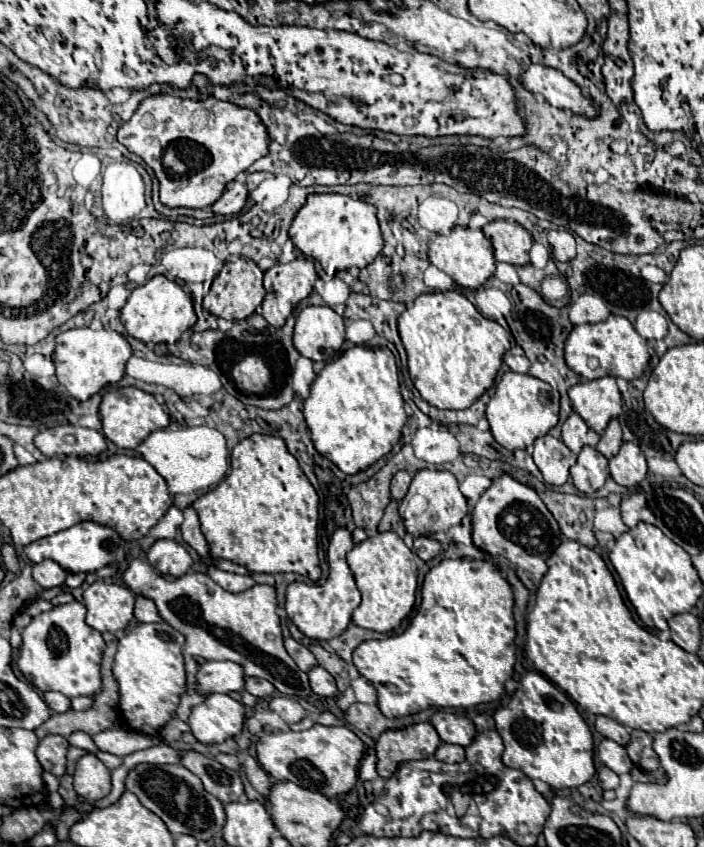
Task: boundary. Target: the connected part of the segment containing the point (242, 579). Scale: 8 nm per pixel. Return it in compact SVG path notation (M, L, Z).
M210 568L208 576L228 592L244 592L244 590L248 590L256 584L252 576L230 574L230 572L224 572L224 570L218 570L218 568Z

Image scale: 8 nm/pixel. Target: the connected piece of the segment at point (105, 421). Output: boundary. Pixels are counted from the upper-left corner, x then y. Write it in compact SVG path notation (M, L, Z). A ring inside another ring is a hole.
M126 386L126 388L110 388L102 396L100 404L100 420L102 420L102 434L114 442L118 448L134 450L150 432L166 428L168 426L168 414L164 408L154 400L152 394L142 392L138 388Z

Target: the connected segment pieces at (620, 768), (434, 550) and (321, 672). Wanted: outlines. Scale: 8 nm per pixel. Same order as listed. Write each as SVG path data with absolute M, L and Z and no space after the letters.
M602 740L598 746L598 758L616 774L626 774L632 770L632 760L626 754L626 748L614 740Z
M426 536L416 538L414 540L414 552L422 558L422 560L432 560L442 552L442 546L436 540L430 540Z
M314 666L310 672L308 672L308 678L310 678L310 688L314 694L318 696L324 696L324 698L330 698L330 696L336 696L336 680L330 672L326 672L322 666Z

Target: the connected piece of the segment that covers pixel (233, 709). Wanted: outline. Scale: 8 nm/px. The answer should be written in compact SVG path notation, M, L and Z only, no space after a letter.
M228 694L208 696L202 704L192 708L188 726L202 744L220 744L242 732L244 706Z

